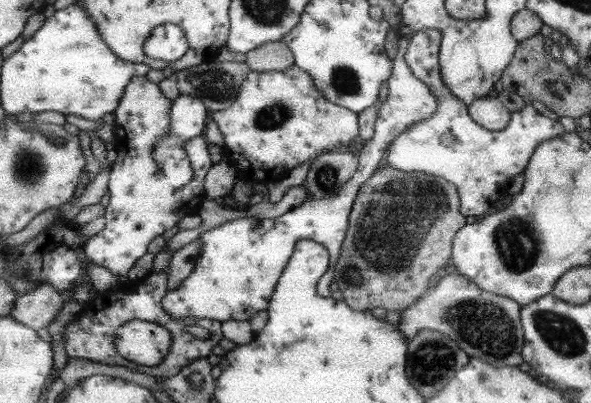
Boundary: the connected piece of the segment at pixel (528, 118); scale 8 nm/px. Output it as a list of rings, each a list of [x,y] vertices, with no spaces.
[[[425,29],[416,32],[409,41],[407,52],[404,54],[409,72],[412,72],[432,90],[437,97],[438,107],[431,118],[413,124],[393,139],[385,153],[384,164],[402,172],[425,172],[427,175],[437,176],[451,182],[459,193],[460,214],[463,214],[465,218],[468,216],[481,218],[487,215],[487,211],[494,206],[495,202],[508,194],[510,182],[514,176],[525,172],[535,152],[535,147],[538,147],[538,144],[544,140],[561,136],[565,130],[559,121],[541,115],[531,104],[525,105],[520,111],[510,113],[509,122],[503,130],[487,130],[477,124],[470,117],[468,105],[453,96],[441,78],[438,59],[441,37],[439,31]]]

